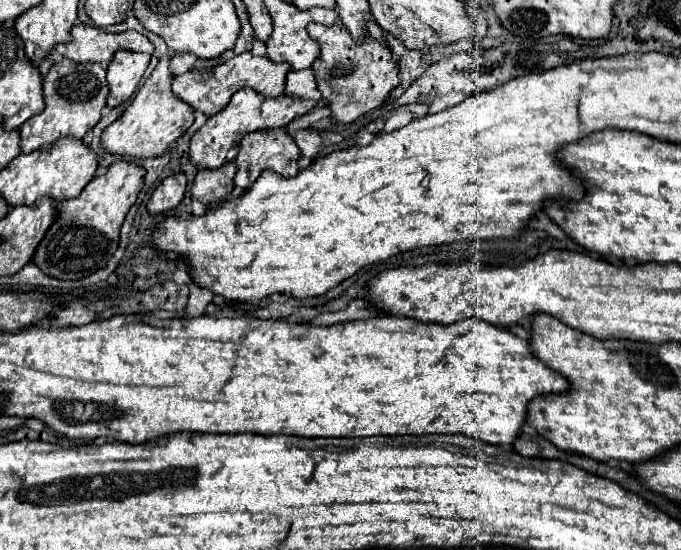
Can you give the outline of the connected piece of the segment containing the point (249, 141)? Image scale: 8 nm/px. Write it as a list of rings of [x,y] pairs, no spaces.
[[[265,129],[265,131],[247,133],[243,137],[243,141],[239,143],[239,155],[235,159],[235,163],[237,163],[235,185],[241,187],[243,191],[247,191],[257,181],[257,177],[267,169],[281,173],[283,177],[295,177],[299,173],[297,171],[297,159],[299,159],[299,147],[285,133],[285,129]]]

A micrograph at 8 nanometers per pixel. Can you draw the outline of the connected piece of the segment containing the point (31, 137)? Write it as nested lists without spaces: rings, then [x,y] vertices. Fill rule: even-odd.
[[[63,59],[55,63],[47,77],[43,79],[43,97],[45,111],[27,119],[21,125],[21,151],[33,153],[43,149],[45,145],[53,145],[63,137],[83,139],[83,135],[93,129],[101,119],[101,109],[105,107],[105,99],[109,95],[109,87],[105,81],[105,69],[99,63],[75,63]]]

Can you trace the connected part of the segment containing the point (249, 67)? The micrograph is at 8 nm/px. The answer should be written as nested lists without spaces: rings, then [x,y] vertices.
[[[241,53],[235,59],[229,59],[213,67],[211,71],[191,69],[183,75],[177,75],[173,79],[173,95],[185,101],[187,105],[191,105],[195,111],[201,111],[205,115],[215,115],[229,103],[233,93],[237,93],[243,87],[251,87],[263,97],[279,97],[285,87],[287,71],[289,71],[287,63],[271,63],[267,57],[255,57],[251,53]]]

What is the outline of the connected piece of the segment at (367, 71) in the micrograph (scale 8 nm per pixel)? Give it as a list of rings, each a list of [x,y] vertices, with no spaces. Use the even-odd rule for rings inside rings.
[[[311,23],[307,31],[311,39],[319,43],[321,49],[319,59],[313,63],[313,73],[321,97],[327,101],[327,107],[331,109],[333,123],[343,123],[343,125],[353,123],[367,111],[377,109],[387,99],[387,95],[399,85],[397,65],[389,49],[379,45],[369,35],[363,41],[355,43],[349,31],[343,27],[343,23],[335,23],[333,27]]]

